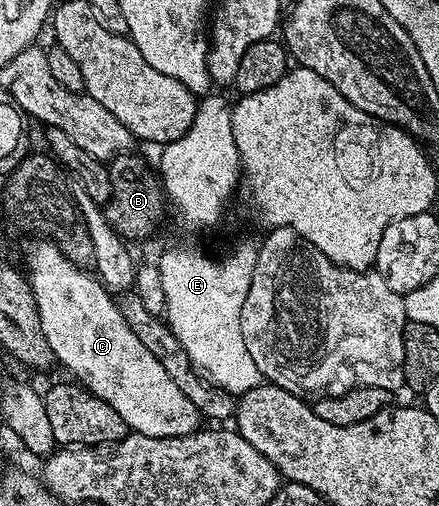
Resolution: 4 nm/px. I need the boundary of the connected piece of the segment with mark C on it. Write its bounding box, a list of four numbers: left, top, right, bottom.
[26,238,201,438]

